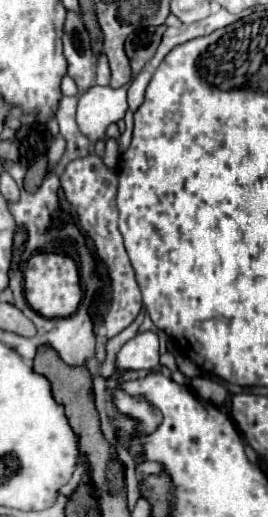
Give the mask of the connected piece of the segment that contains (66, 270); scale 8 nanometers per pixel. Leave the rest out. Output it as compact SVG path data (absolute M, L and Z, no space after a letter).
M40 252L28 260L28 304L48 318L64 318L76 312L82 298L78 266L72 258L56 252Z

